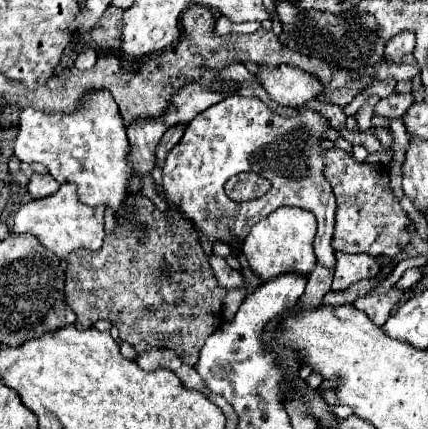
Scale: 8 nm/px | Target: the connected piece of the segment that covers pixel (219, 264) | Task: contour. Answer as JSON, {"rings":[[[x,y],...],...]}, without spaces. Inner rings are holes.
{"rings":[[[210,253],[210,267],[214,269],[214,275],[218,279],[218,283],[224,287],[224,289],[234,289],[234,287],[242,287],[242,273],[240,271],[234,271],[232,267],[228,267],[226,259],[224,257],[218,257],[214,253]]]}

